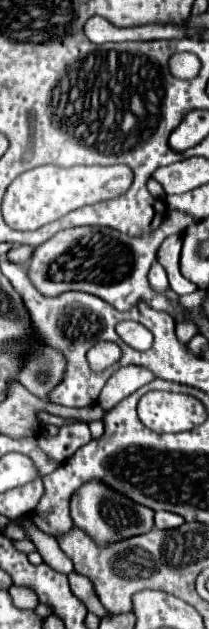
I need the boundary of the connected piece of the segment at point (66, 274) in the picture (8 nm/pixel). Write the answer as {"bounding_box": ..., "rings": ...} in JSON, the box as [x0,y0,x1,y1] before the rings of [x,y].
{"bounding_box":[28,226,186,314],"rings":[[[106,226],[66,228],[34,248],[28,264],[30,282],[34,282],[40,294],[46,296],[58,296],[68,290],[82,290],[88,294],[96,294],[98,298],[104,298],[116,310],[130,310],[140,300],[144,300],[154,310],[176,314],[178,310],[186,308],[174,304],[166,294],[154,294],[146,278],[152,262],[156,260],[156,250],[164,238],[164,226],[138,238],[122,234],[118,230],[110,230]]]}

